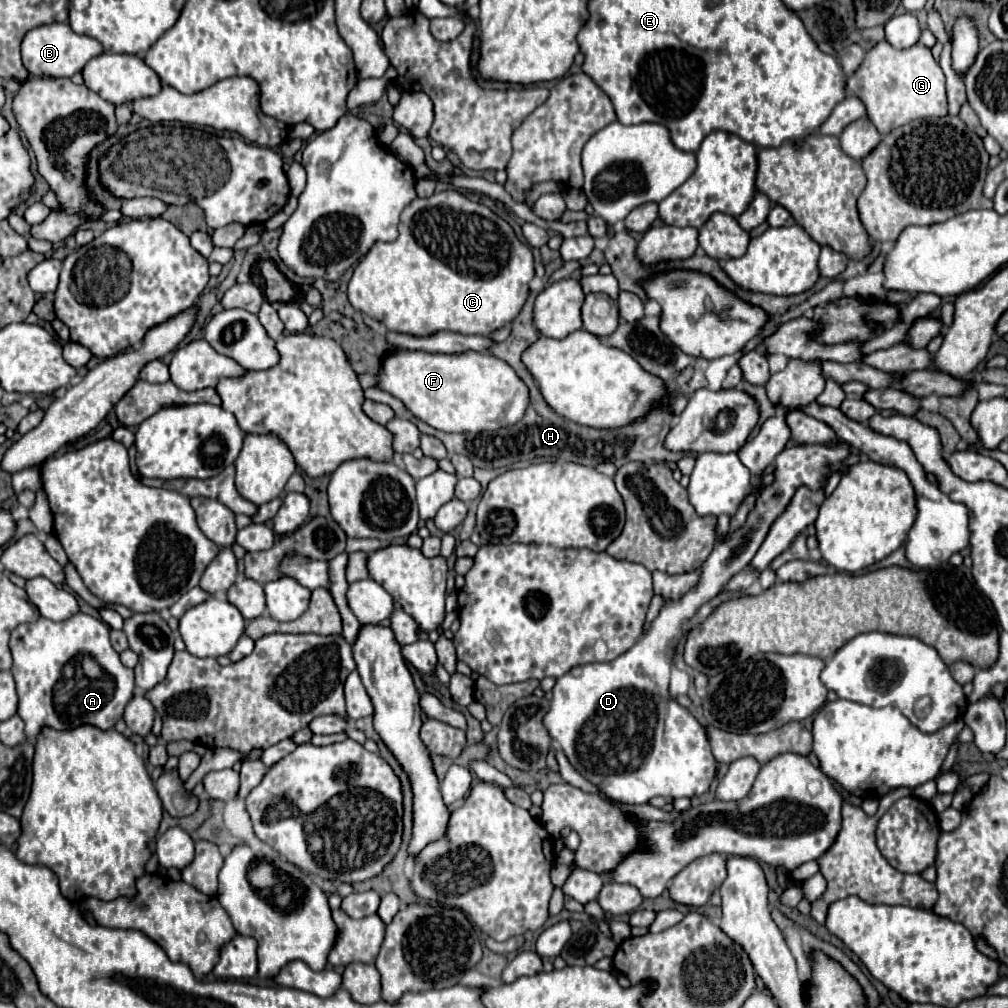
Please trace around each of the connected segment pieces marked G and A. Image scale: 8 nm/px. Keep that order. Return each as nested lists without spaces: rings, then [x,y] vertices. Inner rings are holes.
[[[880,41],[866,53],[858,71],[846,79],[846,89],[866,105],[868,119],[882,135],[914,119],[948,115],[944,73],[930,49],[920,43],[910,49],[896,49],[888,41]]]
[[[76,613],[58,623],[40,617],[12,631],[12,675],[18,691],[18,715],[26,723],[28,739],[34,741],[44,725],[74,729],[88,723],[110,729],[122,717],[126,703],[134,695],[134,671],[120,663],[108,635],[110,627],[86,613]],[[82,661],[90,663],[90,667],[82,665]]]

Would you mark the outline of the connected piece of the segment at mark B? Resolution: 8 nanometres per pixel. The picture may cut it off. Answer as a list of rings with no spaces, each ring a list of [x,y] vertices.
[[[50,23],[30,29],[22,39],[22,63],[32,75],[48,75],[48,77],[72,77],[78,73],[92,57],[100,55],[102,45],[88,37],[78,35],[70,29],[68,23]]]

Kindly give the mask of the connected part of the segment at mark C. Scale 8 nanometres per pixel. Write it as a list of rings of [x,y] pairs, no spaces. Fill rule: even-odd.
[[[440,191],[428,199],[416,197],[402,211],[398,233],[396,241],[376,243],[354,269],[348,283],[348,299],[354,309],[378,319],[388,329],[398,329],[398,333],[450,329],[466,335],[490,335],[520,313],[528,297],[528,283],[534,277],[532,251],[486,205],[474,203],[456,191]]]

